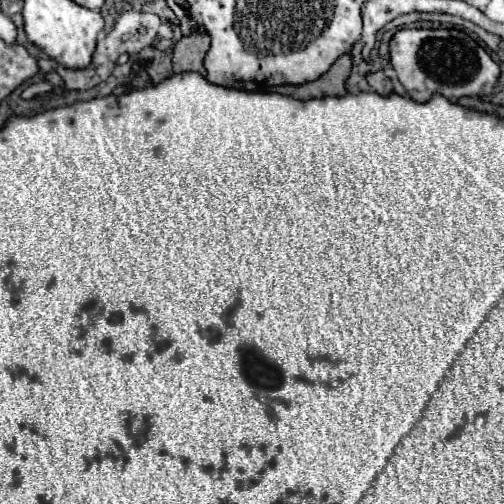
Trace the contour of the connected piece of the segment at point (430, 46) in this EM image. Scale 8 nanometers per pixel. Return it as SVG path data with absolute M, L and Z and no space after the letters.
M402 28L390 40L390 62L408 96L420 104L434 94L442 94L450 102L458 102L462 96L492 94L500 76L498 64L462 30Z

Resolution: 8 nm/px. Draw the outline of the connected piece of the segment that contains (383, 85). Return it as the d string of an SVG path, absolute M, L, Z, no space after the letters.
M374 72L374 74L368 74L368 84L370 84L370 90L380 94L380 96L390 96L394 90L392 90L392 82L384 76L384 72Z

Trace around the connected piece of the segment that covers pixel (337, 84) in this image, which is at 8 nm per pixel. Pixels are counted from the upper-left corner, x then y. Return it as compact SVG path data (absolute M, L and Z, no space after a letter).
M350 56L340 58L334 68L330 68L330 72L322 74L316 82L308 82L304 86L274 86L274 92L292 96L296 100L312 100L312 98L322 98L322 96L344 96L346 88L344 82L350 74L352 62Z

